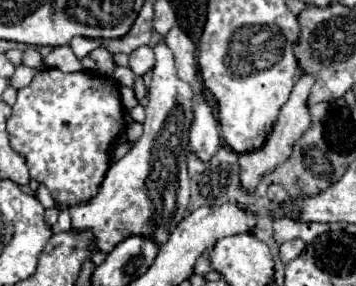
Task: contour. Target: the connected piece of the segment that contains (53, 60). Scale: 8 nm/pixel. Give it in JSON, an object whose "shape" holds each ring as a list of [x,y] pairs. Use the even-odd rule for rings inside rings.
{"shape":[[[59,46],[53,48],[51,54],[45,58],[45,64],[49,68],[59,68],[61,72],[81,72],[81,62],[73,54],[71,46]]]}

